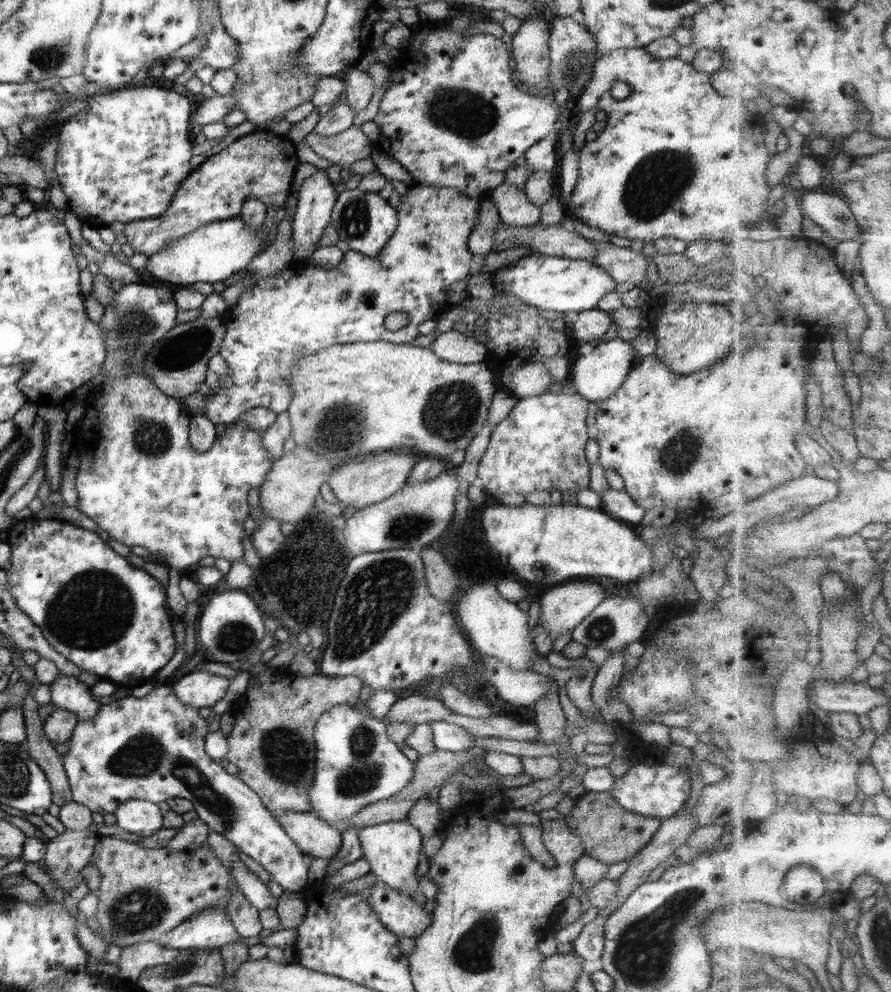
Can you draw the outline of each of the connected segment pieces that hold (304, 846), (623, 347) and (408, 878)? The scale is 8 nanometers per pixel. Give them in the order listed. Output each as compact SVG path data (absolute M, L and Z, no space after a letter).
M312 811L274 812L274 817L305 854L314 858L331 858L340 852L341 831Z
M615 337L610 341L599 343L590 354L580 355L572 364L568 381L574 385L575 392L590 404L604 400L618 390L632 366L636 363L637 352L632 342Z
M407 820L390 821L361 828L358 834L363 857L370 864L369 871L377 876L378 881L408 896L420 890L420 877L415 872L420 862L422 833L413 824Z

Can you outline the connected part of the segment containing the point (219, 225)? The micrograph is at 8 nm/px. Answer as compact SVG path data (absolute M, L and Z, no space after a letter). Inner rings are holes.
M241 218L209 223L194 233L170 242L164 250L148 255L146 270L160 280L188 287L194 282L222 282L245 269L258 252L262 252L265 226L256 233Z

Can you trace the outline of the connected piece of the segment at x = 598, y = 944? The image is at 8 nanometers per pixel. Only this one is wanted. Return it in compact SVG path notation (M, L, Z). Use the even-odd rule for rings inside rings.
M596 916L592 922L583 926L582 933L576 940L573 940L573 952L578 956L582 956L588 962L596 962L600 960L604 950L604 924L606 918Z

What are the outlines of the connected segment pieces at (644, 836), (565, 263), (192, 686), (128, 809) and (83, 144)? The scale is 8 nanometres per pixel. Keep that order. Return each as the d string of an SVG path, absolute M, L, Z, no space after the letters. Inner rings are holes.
M586 792L576 800L572 810L563 819L572 832L582 840L586 855L607 865L629 861L640 852L650 838L660 828L661 821L652 816L642 816L638 812L628 812L622 808L609 792Z
M530 253L493 275L493 287L506 295L514 296L524 304L538 310L576 314L598 309L598 302L616 288L616 280L600 266L587 260Z
M200 666L177 678L171 688L183 704L196 709L213 708L221 698L224 698L231 681L224 676L210 674Z
M148 800L126 801L115 808L113 814L120 828L142 837L152 836L163 828L164 816L158 804Z
M148 82L96 94L87 101L86 110L60 124L56 176L68 197L66 210L74 212L82 224L98 230L113 222L126 224L158 218L170 207L183 180L193 172L190 159L194 140L190 139L190 118L194 102L186 95Z

